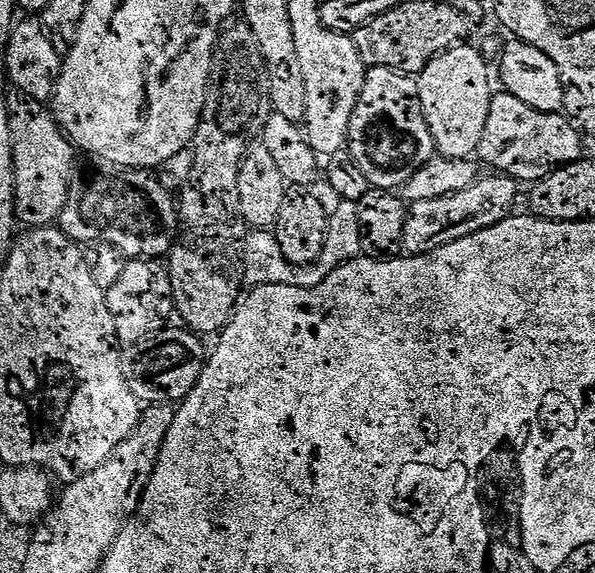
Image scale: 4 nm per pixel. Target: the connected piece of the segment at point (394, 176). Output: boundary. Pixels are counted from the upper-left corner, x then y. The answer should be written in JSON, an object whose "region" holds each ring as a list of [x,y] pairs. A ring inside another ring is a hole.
{"region":[[[387,67],[367,70],[364,89],[348,125],[345,150],[367,178],[369,186],[393,192],[410,180],[412,173],[435,158],[434,142],[420,109],[418,80]]]}

